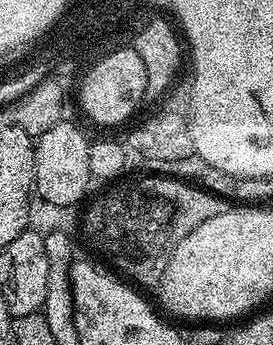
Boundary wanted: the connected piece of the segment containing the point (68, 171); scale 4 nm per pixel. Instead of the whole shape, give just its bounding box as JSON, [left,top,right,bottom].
[34,120,93,206]

